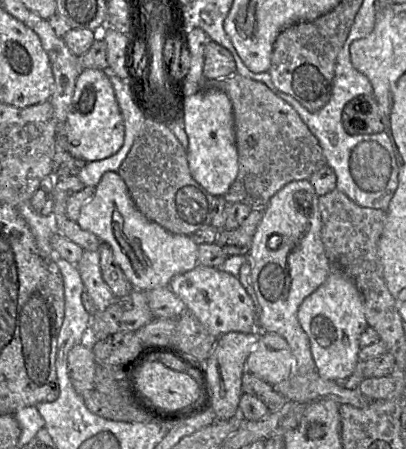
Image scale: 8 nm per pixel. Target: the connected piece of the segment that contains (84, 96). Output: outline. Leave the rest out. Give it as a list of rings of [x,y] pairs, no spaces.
[[[86,68],[79,74],[66,117],[71,151],[85,161],[98,161],[116,154],[124,142],[124,121],[113,86],[105,71]]]

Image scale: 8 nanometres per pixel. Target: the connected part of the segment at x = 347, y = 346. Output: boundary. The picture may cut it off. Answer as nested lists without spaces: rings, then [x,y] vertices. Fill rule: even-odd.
[[[332,269],[326,281],[300,304],[297,318],[308,336],[318,375],[336,382],[347,379],[359,361],[360,335],[368,327],[363,298],[356,285],[340,270]]]

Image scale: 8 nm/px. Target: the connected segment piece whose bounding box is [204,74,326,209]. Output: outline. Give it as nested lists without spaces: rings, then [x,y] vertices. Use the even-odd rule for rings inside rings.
[[[235,74],[217,80],[205,79],[205,87],[217,87],[222,90],[229,97],[233,108],[238,173],[224,195],[227,203],[242,203],[251,209],[264,209],[271,197],[286,184],[297,180],[308,180],[314,172],[326,165],[326,159],[317,138],[299,114],[265,84]]]

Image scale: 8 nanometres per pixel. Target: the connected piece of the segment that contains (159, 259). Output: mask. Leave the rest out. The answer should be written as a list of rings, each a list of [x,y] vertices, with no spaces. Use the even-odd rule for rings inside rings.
[[[118,172],[104,173],[95,189],[93,198],[82,206],[77,224],[111,247],[116,262],[135,290],[148,292],[169,287],[174,276],[199,264],[198,245],[191,237],[171,233],[147,219],[135,206]]]

